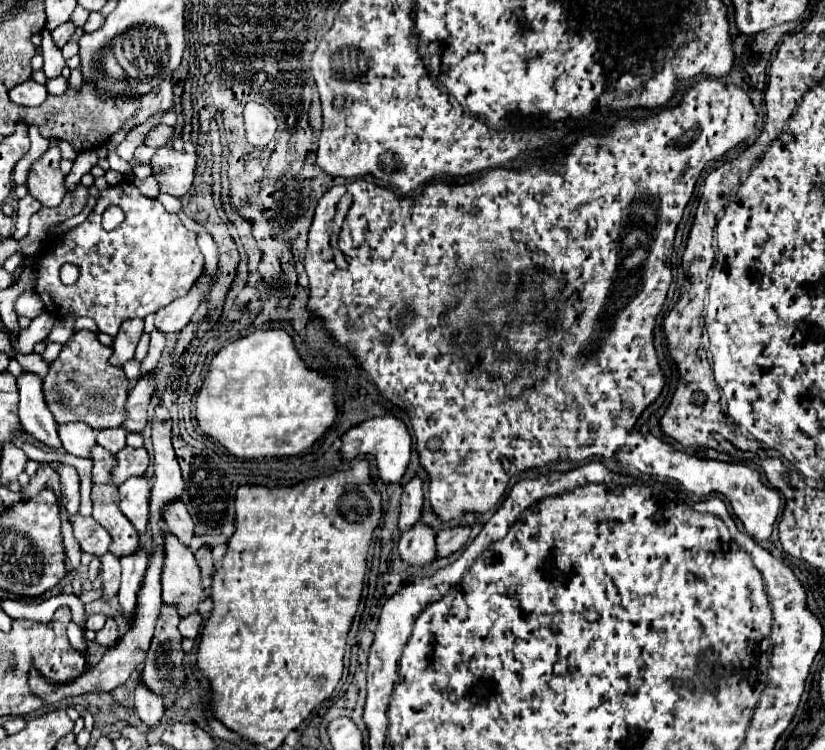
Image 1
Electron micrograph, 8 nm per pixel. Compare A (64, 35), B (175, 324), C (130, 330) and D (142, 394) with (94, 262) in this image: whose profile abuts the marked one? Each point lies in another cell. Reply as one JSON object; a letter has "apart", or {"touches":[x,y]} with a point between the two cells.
{"A":"apart","B":{"touches":[178,297]},"C":{"touches":[125,321]},"D":"apart"}

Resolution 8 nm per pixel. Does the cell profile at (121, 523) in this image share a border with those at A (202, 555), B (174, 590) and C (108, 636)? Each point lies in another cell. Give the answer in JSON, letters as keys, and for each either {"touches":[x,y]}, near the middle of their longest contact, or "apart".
{"A":"apart","B":"apart","C":"apart"}

